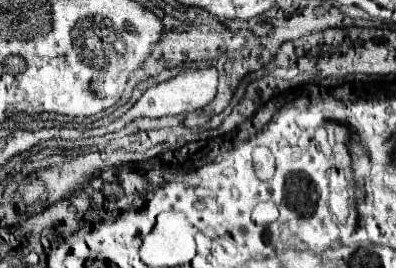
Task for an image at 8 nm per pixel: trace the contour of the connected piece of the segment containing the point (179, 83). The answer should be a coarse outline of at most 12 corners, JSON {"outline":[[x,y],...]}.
{"outline":[[182,70],[148,88],[116,122],[138,116],[162,118],[204,108],[216,96],[218,70]]}

